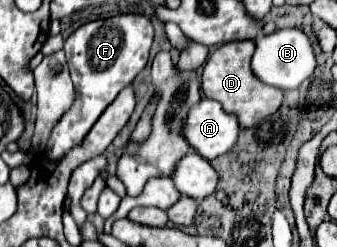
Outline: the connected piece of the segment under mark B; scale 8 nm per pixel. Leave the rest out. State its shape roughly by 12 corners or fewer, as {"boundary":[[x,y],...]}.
{"boundary":[[301,29],[257,37],[251,71],[297,89],[317,61]]}

